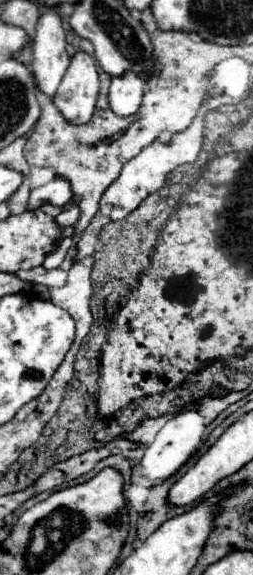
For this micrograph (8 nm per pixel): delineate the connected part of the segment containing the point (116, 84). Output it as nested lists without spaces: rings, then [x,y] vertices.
[[[133,73],[115,77],[109,87],[109,107],[119,117],[129,117],[137,113],[143,97],[145,81]]]

